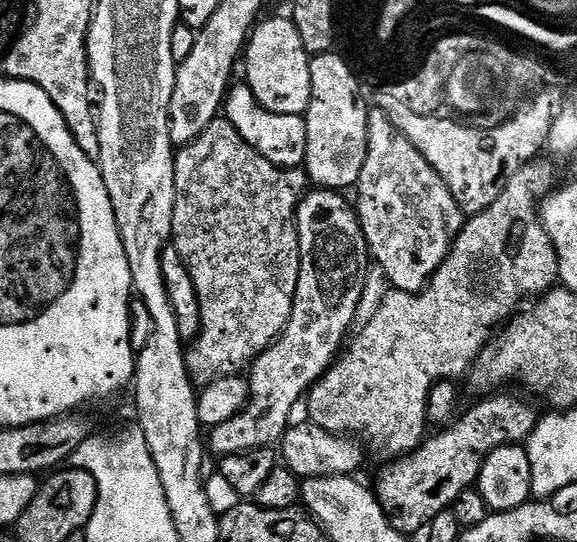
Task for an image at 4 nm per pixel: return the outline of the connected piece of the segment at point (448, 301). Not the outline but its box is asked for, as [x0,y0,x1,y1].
[306,159,560,459]

